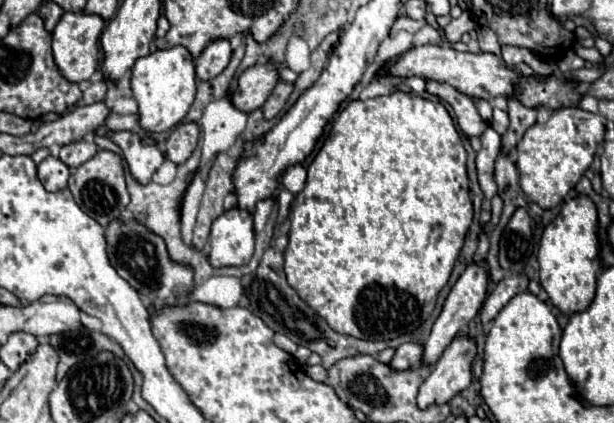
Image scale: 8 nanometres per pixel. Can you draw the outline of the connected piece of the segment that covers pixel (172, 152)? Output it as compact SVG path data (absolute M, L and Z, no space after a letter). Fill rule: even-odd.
M183 122L173 128L171 136L165 144L165 156L167 160L175 164L183 164L195 150L199 140L199 126L193 122Z

